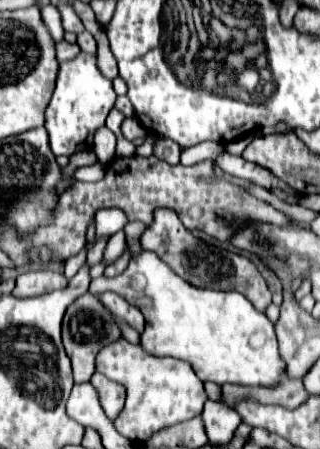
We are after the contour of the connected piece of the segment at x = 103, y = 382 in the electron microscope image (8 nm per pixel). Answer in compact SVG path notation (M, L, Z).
M95 372L93 378L91 378L91 384L97 388L99 392L99 400L101 400L101 406L105 410L105 414L113 420L121 408L123 408L123 402L125 402L125 388L113 380L109 380L107 376L103 376L101 372Z

